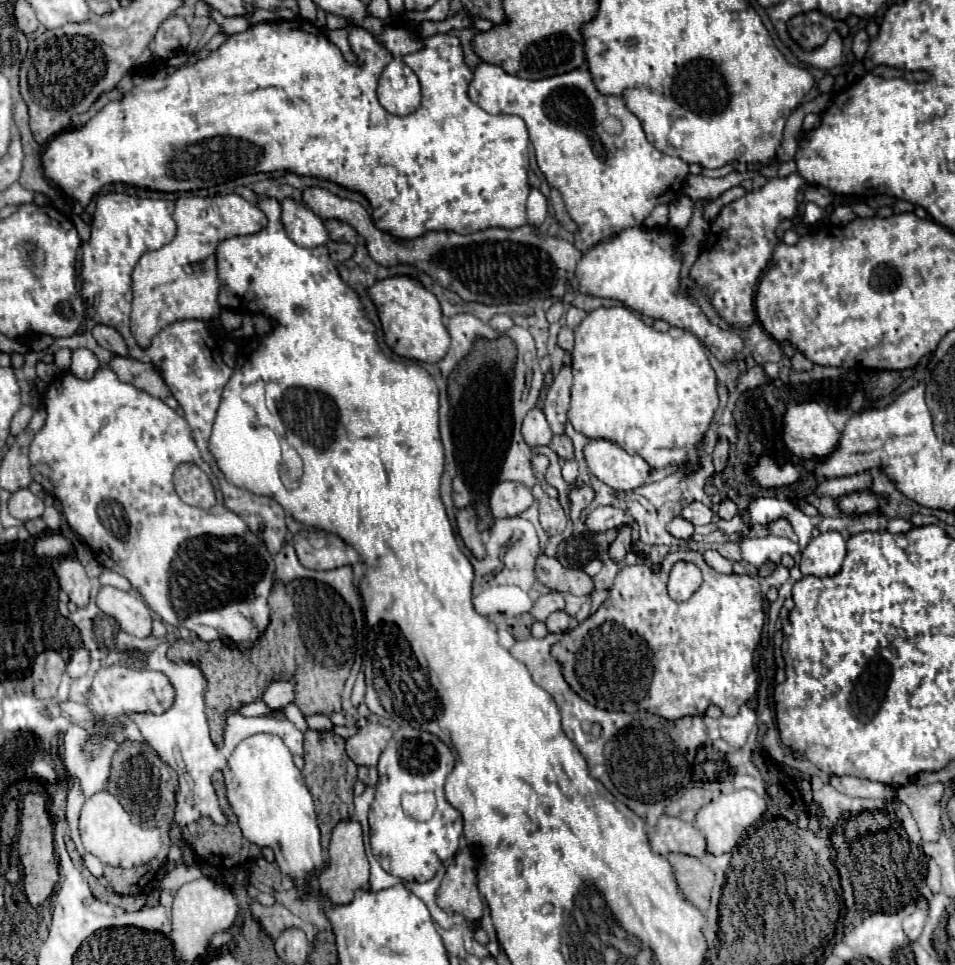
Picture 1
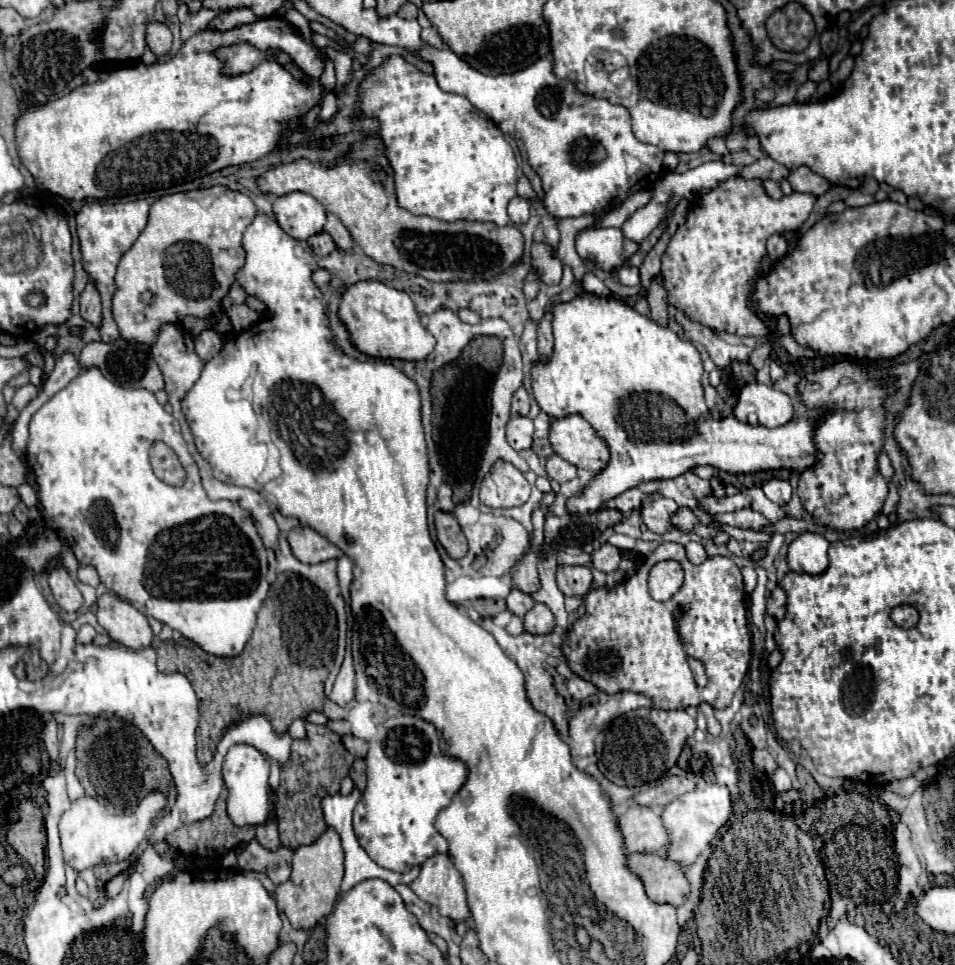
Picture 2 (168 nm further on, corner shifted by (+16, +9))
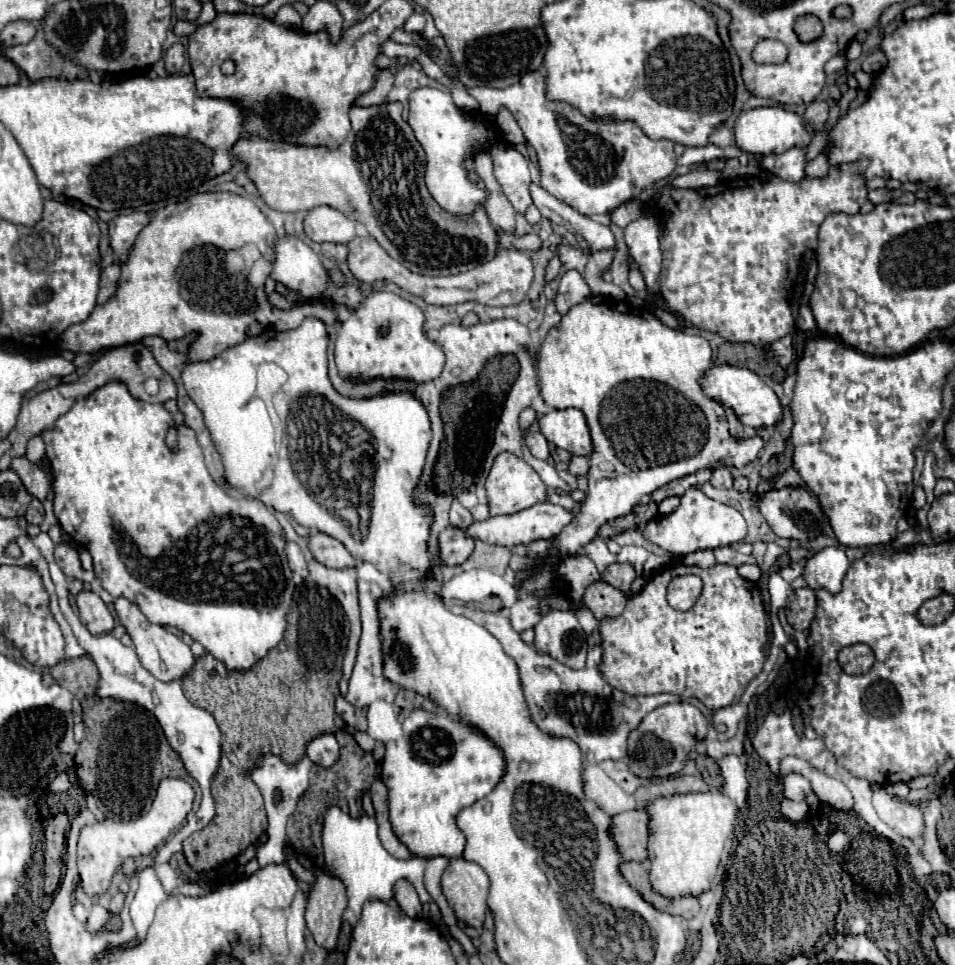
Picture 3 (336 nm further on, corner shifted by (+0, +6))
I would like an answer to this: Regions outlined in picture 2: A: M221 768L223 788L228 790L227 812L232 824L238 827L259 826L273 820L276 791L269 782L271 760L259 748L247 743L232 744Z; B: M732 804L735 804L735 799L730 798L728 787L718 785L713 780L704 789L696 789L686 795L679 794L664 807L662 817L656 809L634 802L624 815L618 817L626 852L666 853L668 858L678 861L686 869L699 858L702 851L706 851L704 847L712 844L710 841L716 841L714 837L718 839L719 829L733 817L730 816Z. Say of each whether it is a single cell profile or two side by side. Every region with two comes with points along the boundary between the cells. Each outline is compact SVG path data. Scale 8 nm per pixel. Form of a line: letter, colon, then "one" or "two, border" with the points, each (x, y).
A: one
B: two, border (662, 817), (662, 822), (669, 833), (669, 844), (666, 847), (666, 852)

